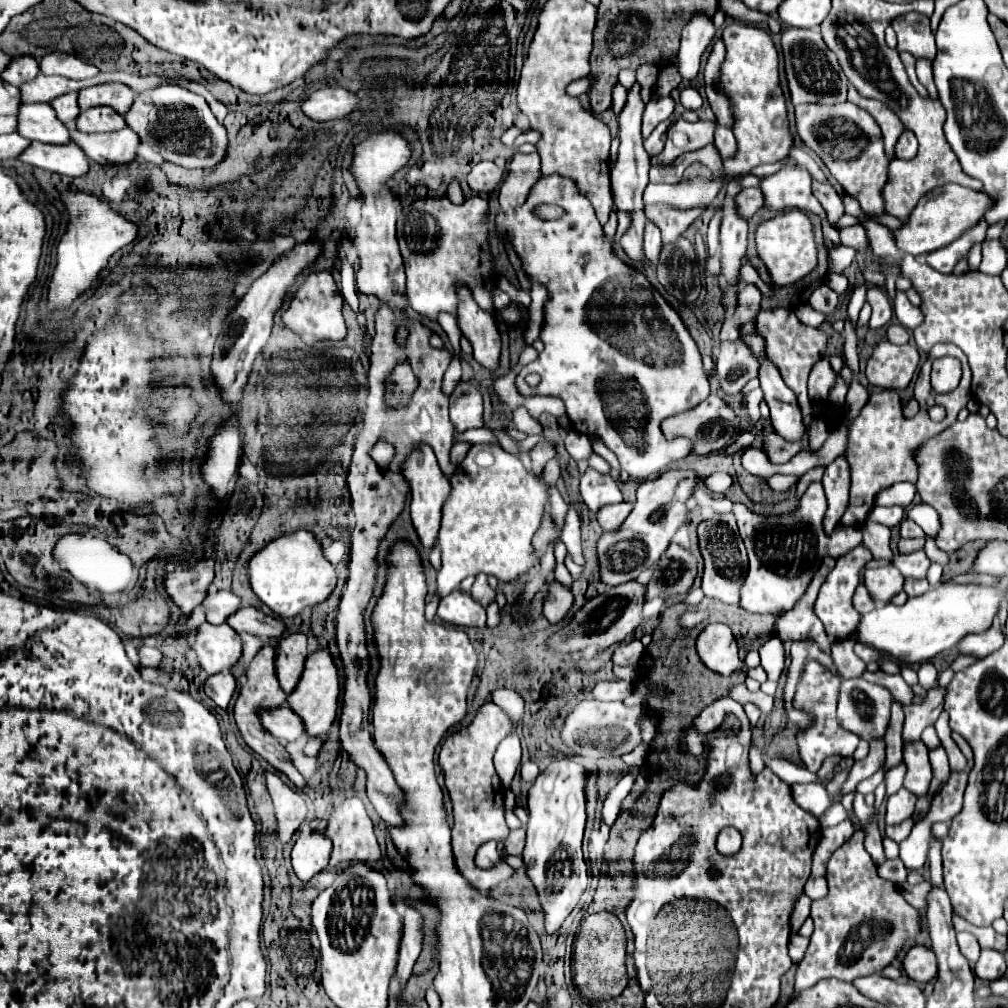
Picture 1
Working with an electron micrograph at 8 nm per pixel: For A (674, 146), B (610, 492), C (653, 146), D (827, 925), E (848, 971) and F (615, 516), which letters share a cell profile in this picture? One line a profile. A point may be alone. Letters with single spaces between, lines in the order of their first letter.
A
B
C
D E
F

